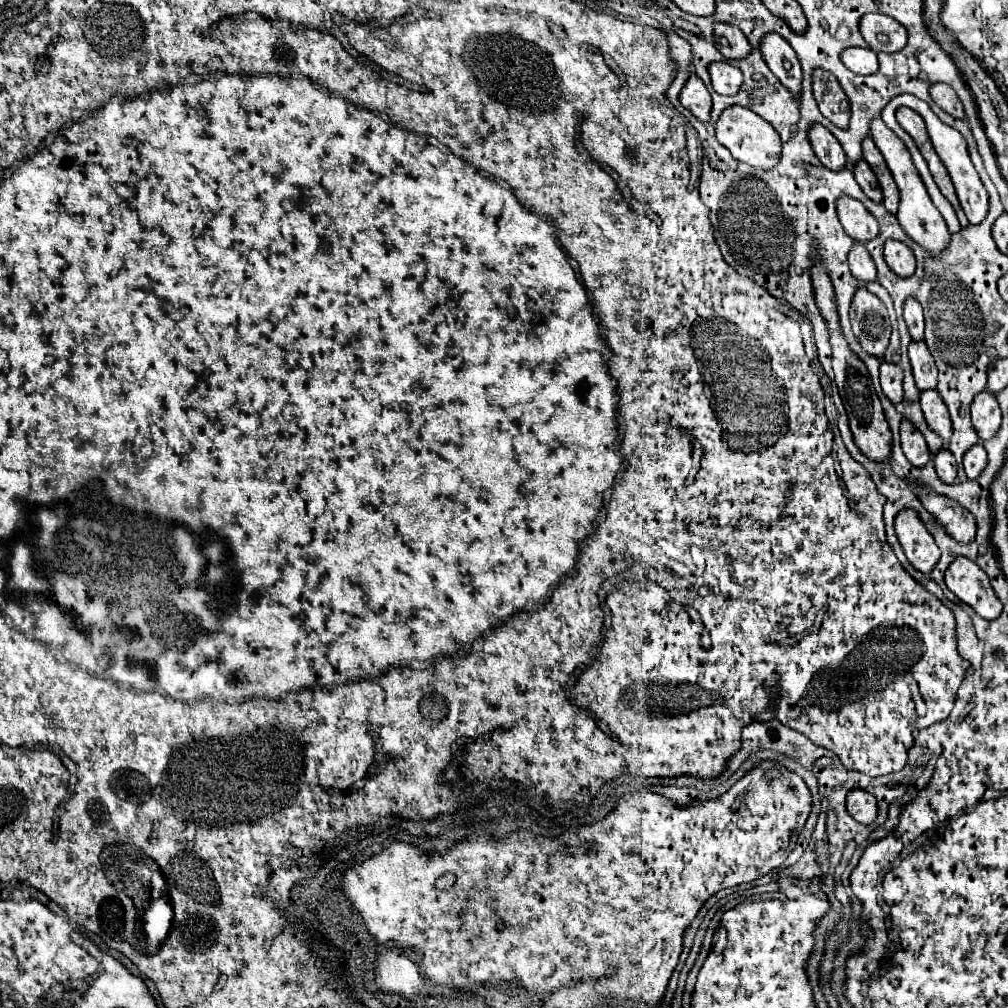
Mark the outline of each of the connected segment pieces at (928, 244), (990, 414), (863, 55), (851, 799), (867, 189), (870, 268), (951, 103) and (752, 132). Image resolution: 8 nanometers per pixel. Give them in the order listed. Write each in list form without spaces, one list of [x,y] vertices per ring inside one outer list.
[[[873,120],[871,122],[871,138],[873,142],[877,144],[877,148],[881,150],[897,186],[899,186],[899,192],[901,192],[901,204],[899,204],[899,212],[897,212],[897,220],[901,224],[901,228],[905,230],[905,234],[915,240],[921,248],[925,248],[927,252],[931,252],[933,256],[935,254],[941,254],[949,242],[951,242],[951,234],[947,230],[947,224],[943,220],[943,216],[939,214],[939,210],[935,208],[935,204],[931,202],[931,198],[927,196],[927,188],[911,160],[911,154],[909,150],[901,144],[901,140],[883,124],[883,120]]]
[[[981,392],[975,396],[971,404],[973,428],[981,440],[989,440],[1001,426],[1001,410],[997,398],[989,392]]]
[[[847,48],[843,54],[841,54],[841,60],[843,64],[855,72],[855,74],[861,74],[861,76],[867,76],[867,74],[875,74],[879,70],[879,62],[877,62],[877,54],[869,48]]]
[[[851,790],[845,798],[847,802],[847,812],[861,824],[871,824],[877,816],[877,800],[865,790]]]
[[[861,160],[861,162],[855,166],[853,174],[855,174],[857,184],[859,184],[861,190],[865,192],[865,196],[871,198],[875,204],[881,204],[881,200],[883,200],[883,192],[879,192],[879,182],[875,180],[875,174],[871,172],[869,164],[867,164],[865,160]]]
[[[857,242],[853,246],[853,250],[849,252],[849,268],[851,268],[851,274],[861,282],[875,282],[877,280],[875,264],[873,264],[869,252],[865,250],[863,242]]]
[[[933,84],[931,86],[931,98],[933,102],[943,108],[947,114],[951,114],[953,118],[959,118],[959,120],[965,120],[965,112],[963,112],[963,104],[961,100],[957,98],[955,90],[947,84]]]
[[[729,106],[717,120],[715,124],[717,130],[717,140],[731,152],[731,156],[737,162],[745,162],[753,168],[761,168],[761,170],[771,170],[777,166],[779,156],[781,156],[781,140],[777,130],[767,124],[761,116],[757,116],[751,110],[745,110],[741,106]]]

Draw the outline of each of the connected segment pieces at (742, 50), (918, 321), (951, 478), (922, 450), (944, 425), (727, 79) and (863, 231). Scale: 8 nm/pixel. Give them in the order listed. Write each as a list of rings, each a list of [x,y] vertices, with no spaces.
[[[719,22],[715,24],[715,44],[717,44],[719,52],[729,60],[745,58],[753,50],[749,40],[743,36],[743,32],[739,32],[739,28],[719,24]]]
[[[905,300],[903,318],[907,324],[907,330],[911,334],[911,340],[921,342],[923,340],[923,310],[917,300]]]
[[[941,450],[939,456],[935,456],[935,470],[937,470],[937,476],[943,484],[955,484],[957,462],[949,450]]]
[[[903,420],[901,422],[901,446],[903,446],[903,452],[907,456],[907,460],[917,466],[917,468],[923,468],[927,462],[929,462],[929,448],[923,440],[923,434],[909,422],[909,420]]]
[[[937,390],[921,392],[921,410],[923,410],[927,426],[937,436],[941,436],[943,442],[949,442],[949,438],[953,434],[953,426],[951,426],[951,420],[949,420],[947,406],[943,404],[941,396],[937,394]]]
[[[713,62],[709,66],[711,74],[711,84],[717,94],[725,96],[735,96],[743,84],[743,74],[739,68],[727,64],[727,62]]]
[[[841,196],[837,200],[837,214],[841,226],[853,240],[873,240],[879,234],[877,220],[867,212],[867,208],[849,196]]]

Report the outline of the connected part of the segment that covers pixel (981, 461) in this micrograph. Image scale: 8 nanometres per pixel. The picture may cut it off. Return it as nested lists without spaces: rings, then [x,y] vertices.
[[[975,444],[973,448],[969,448],[963,456],[963,468],[965,468],[965,474],[969,480],[975,480],[983,468],[987,466],[987,452],[981,444]]]

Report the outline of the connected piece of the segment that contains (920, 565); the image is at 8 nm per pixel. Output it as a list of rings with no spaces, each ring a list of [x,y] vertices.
[[[907,510],[895,518],[895,532],[905,550],[907,560],[913,564],[915,570],[923,574],[931,574],[935,564],[939,562],[939,548],[927,528],[921,524],[915,512]]]

